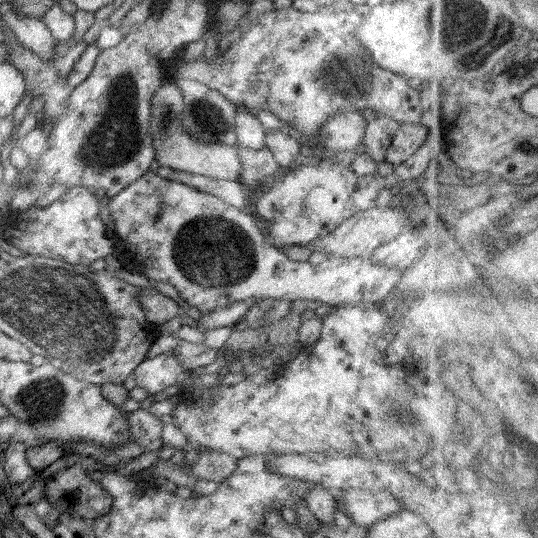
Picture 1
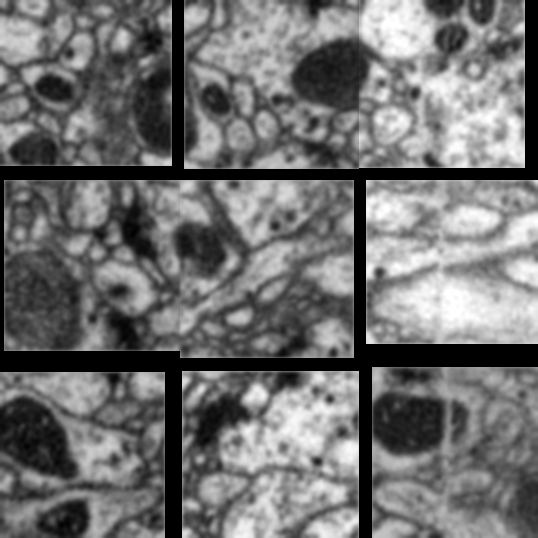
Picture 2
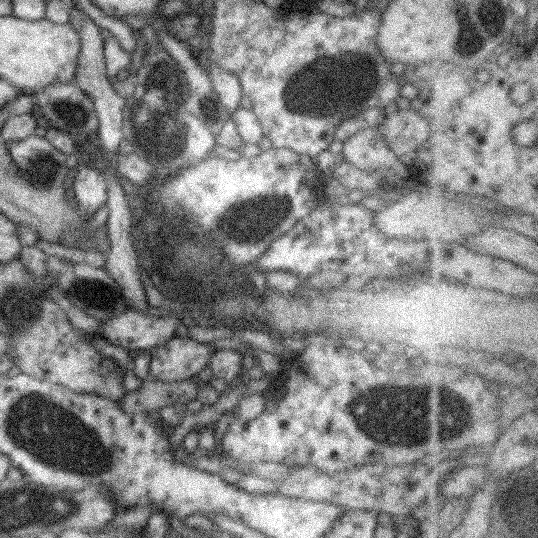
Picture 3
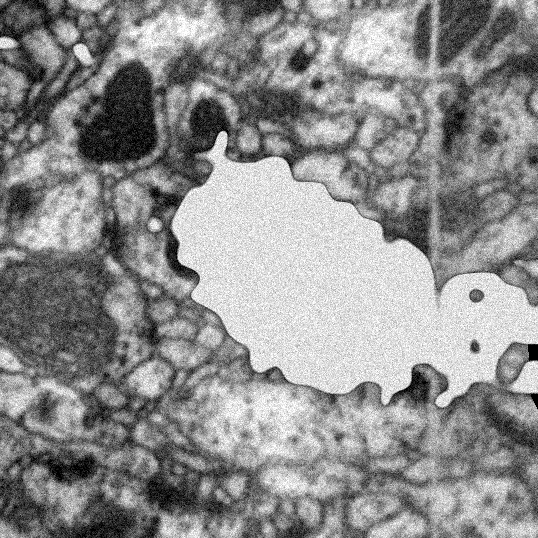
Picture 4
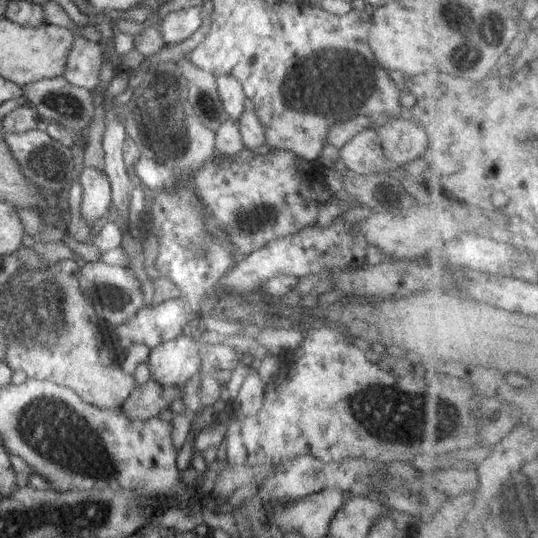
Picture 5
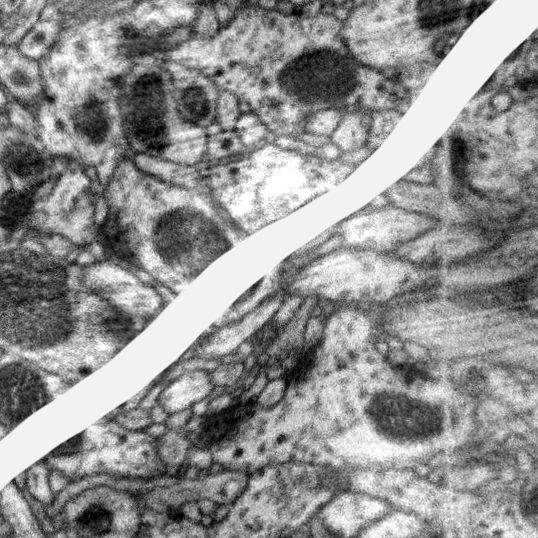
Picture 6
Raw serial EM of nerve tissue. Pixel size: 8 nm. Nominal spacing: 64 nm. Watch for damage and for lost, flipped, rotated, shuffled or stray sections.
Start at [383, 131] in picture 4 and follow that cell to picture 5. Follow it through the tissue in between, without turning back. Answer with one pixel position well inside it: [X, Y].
[364, 156]

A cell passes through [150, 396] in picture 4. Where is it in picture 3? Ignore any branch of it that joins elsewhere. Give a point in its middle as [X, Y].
[178, 359]

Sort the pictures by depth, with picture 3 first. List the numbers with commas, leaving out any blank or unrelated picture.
3, 5, 2, 6, 1, 4

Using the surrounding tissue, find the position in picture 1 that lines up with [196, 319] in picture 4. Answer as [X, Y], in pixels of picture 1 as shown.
[202, 322]

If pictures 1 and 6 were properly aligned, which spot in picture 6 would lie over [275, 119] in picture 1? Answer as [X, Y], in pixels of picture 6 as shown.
[254, 110]

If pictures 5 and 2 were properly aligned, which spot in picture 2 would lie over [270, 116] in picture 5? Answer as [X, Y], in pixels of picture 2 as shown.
[278, 107]

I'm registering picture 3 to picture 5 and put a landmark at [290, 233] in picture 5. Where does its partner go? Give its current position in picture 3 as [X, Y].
[291, 231]

